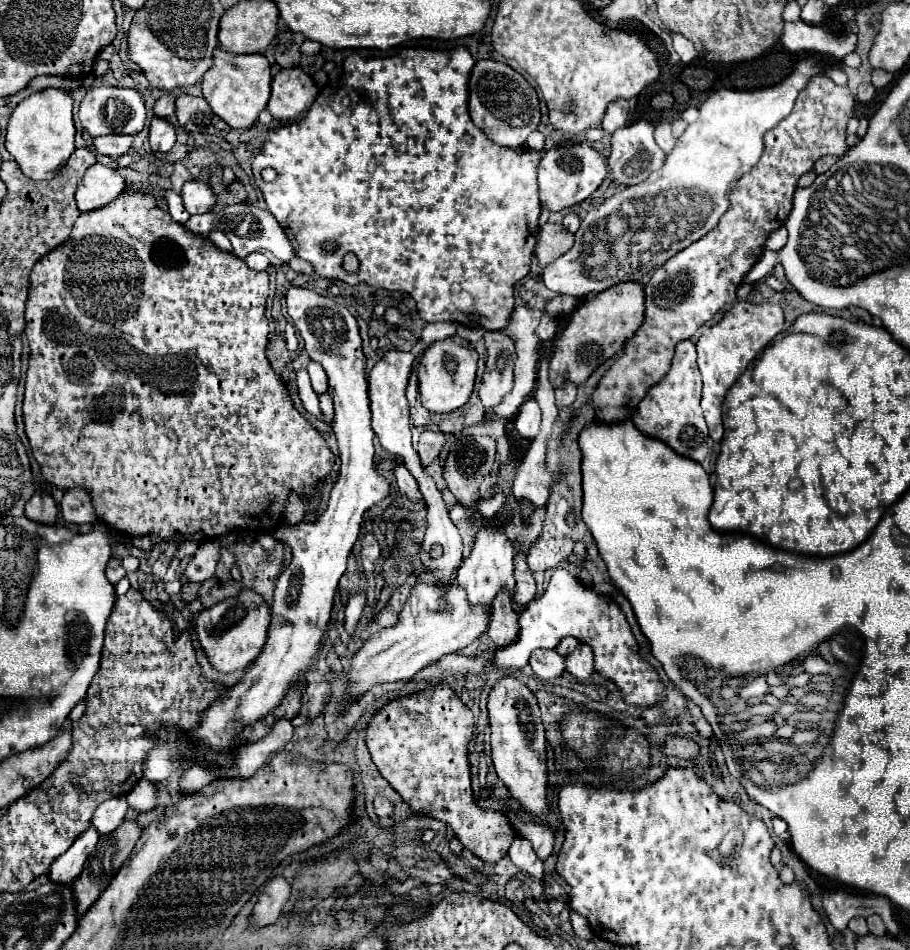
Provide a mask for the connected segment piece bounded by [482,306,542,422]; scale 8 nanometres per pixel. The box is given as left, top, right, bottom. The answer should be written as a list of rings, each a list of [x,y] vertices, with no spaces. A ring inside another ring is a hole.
[[[520,306],[520,308],[514,308],[512,310],[510,322],[504,328],[504,334],[516,344],[516,354],[518,354],[518,358],[516,358],[516,372],[514,372],[514,388],[504,398],[504,404],[498,406],[498,408],[494,408],[490,414],[484,414],[482,421],[491,422],[493,420],[500,420],[500,418],[514,416],[518,412],[520,404],[524,402],[524,398],[532,392],[534,382],[536,382],[536,366],[538,366],[538,358],[540,358],[540,338],[536,334],[536,328],[540,324],[540,318],[542,318],[542,310],[536,310],[536,308]]]

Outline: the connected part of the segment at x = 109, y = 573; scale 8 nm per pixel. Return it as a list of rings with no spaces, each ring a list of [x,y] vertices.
[[[112,558],[110,562],[108,562],[108,566],[106,566],[106,578],[112,582],[112,584],[116,584],[120,578],[124,578],[126,576],[126,570],[122,568],[122,564],[120,564],[120,560],[118,558]]]

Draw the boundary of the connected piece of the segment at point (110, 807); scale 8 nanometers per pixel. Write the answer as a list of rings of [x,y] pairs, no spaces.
[[[112,796],[108,798],[106,802],[102,802],[94,816],[92,816],[92,824],[96,824],[100,830],[100,836],[116,830],[116,826],[122,824],[124,816],[126,816],[126,810],[128,810],[128,802],[126,802],[126,796]]]

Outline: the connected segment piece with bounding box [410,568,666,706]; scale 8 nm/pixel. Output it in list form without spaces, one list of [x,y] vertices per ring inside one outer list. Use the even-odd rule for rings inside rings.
[[[558,568],[552,574],[546,592],[540,598],[532,600],[524,608],[524,612],[520,612],[518,626],[520,626],[520,632],[512,644],[496,648],[494,652],[482,652],[478,656],[464,656],[460,652],[442,656],[442,660],[438,660],[436,664],[428,664],[426,668],[422,668],[410,682],[434,684],[446,674],[448,676],[480,674],[488,666],[502,668],[502,670],[520,670],[528,664],[528,658],[534,650],[556,648],[560,638],[574,636],[578,642],[588,644],[594,650],[594,670],[602,674],[604,678],[614,680],[616,686],[622,690],[626,702],[638,704],[638,706],[650,706],[664,698],[666,686],[662,684],[662,678],[658,676],[654,666],[640,658],[640,648],[616,602],[610,596],[596,594],[592,588],[584,586],[576,576],[572,576],[570,572],[562,568]]]

